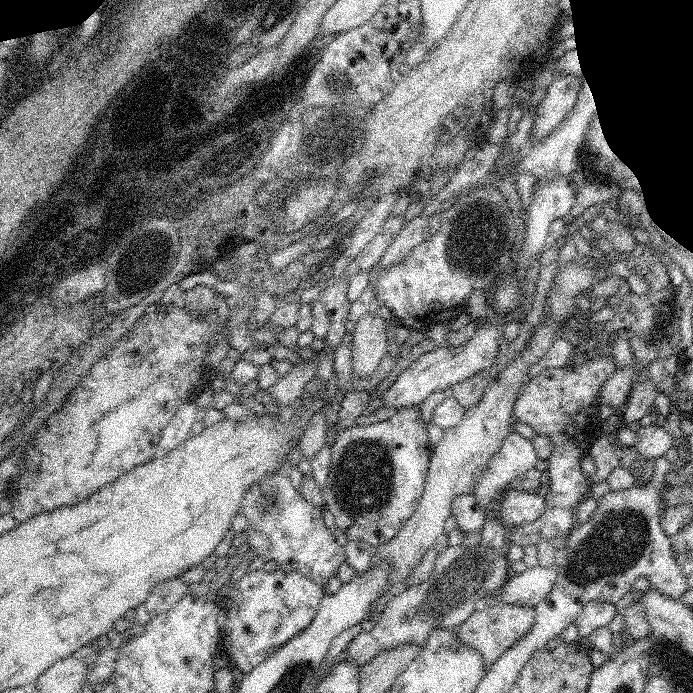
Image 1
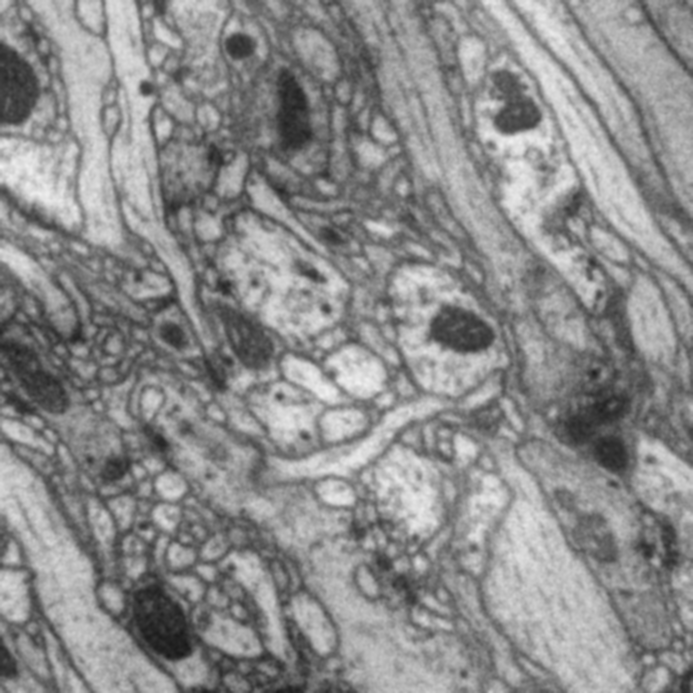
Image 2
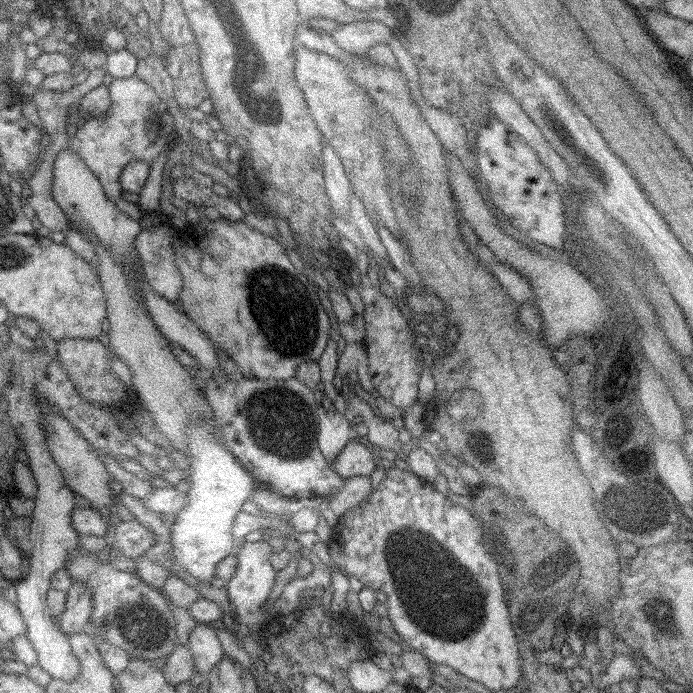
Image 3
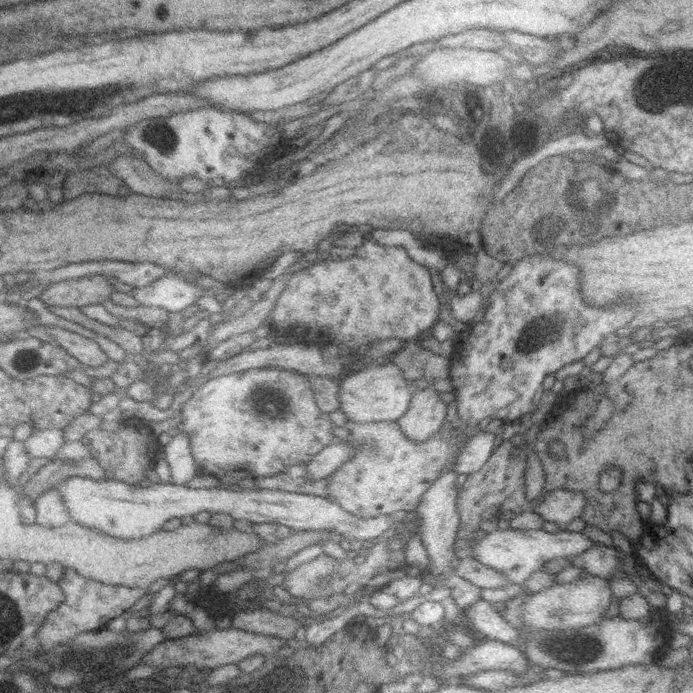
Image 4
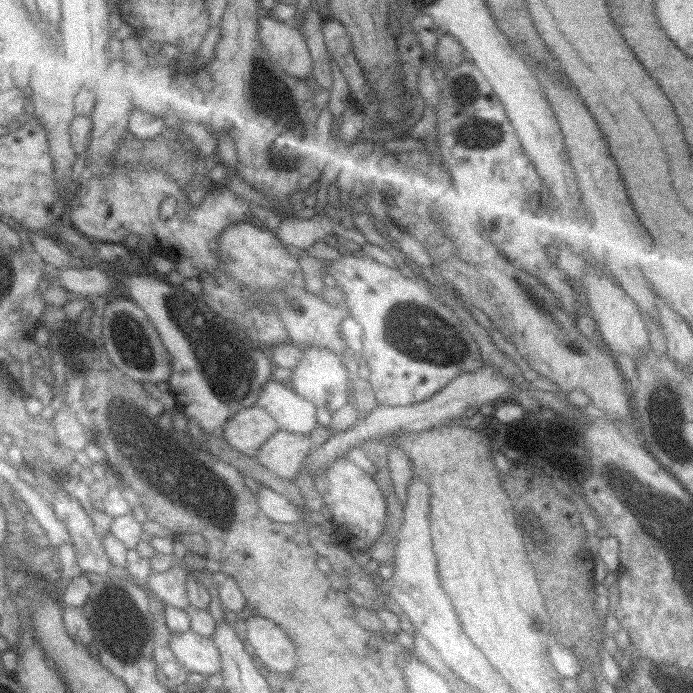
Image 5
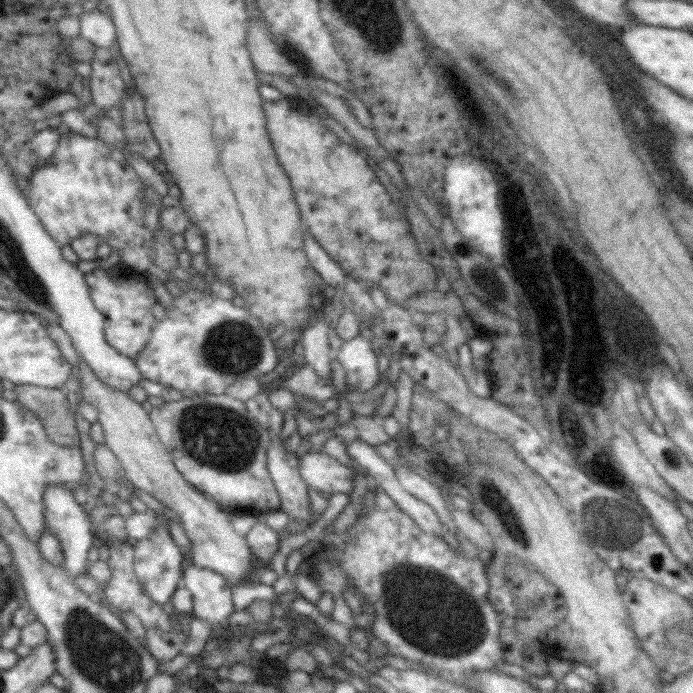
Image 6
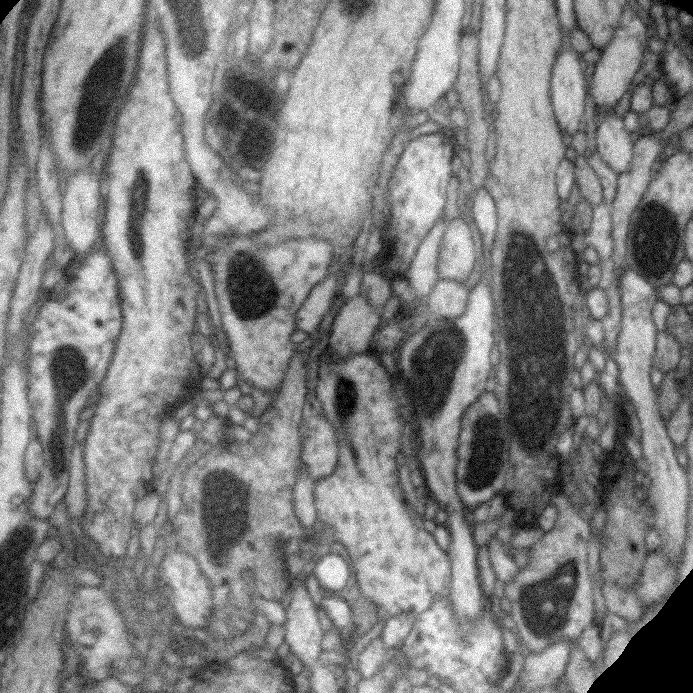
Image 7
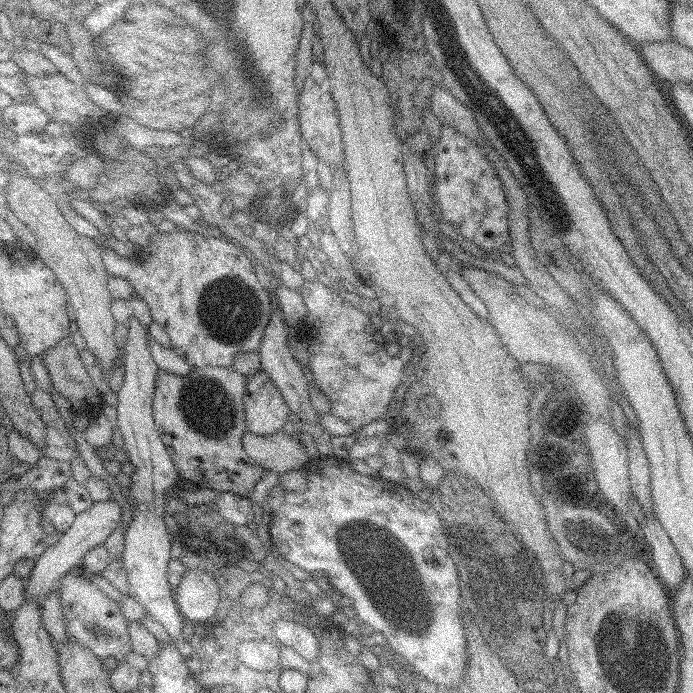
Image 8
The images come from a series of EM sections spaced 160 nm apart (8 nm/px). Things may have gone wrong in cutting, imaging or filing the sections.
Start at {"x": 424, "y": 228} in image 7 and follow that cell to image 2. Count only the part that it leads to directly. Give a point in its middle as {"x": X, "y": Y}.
{"x": 408, "y": 484}

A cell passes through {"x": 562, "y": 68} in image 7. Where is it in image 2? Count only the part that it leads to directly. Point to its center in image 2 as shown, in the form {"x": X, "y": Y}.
{"x": 309, "y": 617}

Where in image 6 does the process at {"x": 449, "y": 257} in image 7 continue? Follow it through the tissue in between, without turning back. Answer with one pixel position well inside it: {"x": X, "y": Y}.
{"x": 320, "y": 472}

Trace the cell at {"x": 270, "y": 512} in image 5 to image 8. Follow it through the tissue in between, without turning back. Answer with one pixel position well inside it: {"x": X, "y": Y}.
{"x": 234, "y": 509}

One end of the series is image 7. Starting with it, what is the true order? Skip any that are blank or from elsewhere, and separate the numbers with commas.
7, 5, 2, 4, 8, 3, 6, 1

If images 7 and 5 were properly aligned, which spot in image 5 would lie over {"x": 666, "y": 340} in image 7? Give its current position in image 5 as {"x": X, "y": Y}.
{"x": 44, "y": 541}

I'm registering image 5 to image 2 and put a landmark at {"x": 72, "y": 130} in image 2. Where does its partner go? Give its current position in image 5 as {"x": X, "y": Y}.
{"x": 34, "y": 131}

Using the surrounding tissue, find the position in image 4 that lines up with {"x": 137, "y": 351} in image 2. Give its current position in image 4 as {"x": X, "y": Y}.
{"x": 276, "y": 584}

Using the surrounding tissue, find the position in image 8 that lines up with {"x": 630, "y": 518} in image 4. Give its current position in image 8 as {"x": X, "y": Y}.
{"x": 211, "y": 677}

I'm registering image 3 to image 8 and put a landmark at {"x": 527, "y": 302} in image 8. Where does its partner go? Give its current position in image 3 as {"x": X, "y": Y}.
{"x": 578, "y": 278}

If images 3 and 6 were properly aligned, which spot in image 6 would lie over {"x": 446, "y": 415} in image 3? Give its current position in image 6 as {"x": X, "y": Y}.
{"x": 428, "y": 433}

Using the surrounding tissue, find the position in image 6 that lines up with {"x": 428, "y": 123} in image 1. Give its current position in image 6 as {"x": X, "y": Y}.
{"x": 558, "y": 595}

